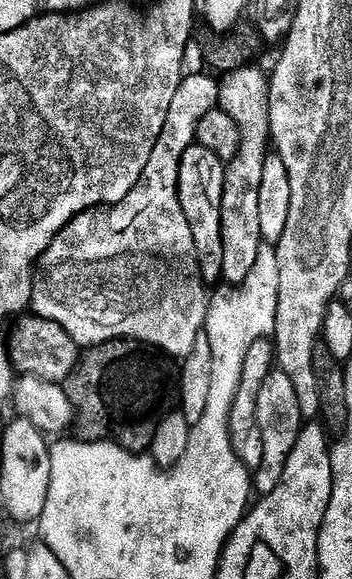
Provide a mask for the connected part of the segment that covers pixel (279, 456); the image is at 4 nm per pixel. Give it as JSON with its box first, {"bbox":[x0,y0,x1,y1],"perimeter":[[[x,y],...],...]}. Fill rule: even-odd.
{"bbox":[253,370,305,497],"perimeter":[[[272,370],[269,378],[261,382],[261,390],[255,395],[255,420],[259,423],[259,440],[263,443],[263,457],[259,460],[259,469],[253,472],[253,488],[260,497],[265,497],[281,482],[281,474],[285,470],[285,462],[289,462],[289,454],[293,454],[293,446],[297,446],[297,438],[303,432],[305,421],[301,414],[301,406],[297,403],[297,389],[294,388],[289,374]],[[277,404],[285,404],[285,422],[273,420],[275,414],[271,408]]]}

